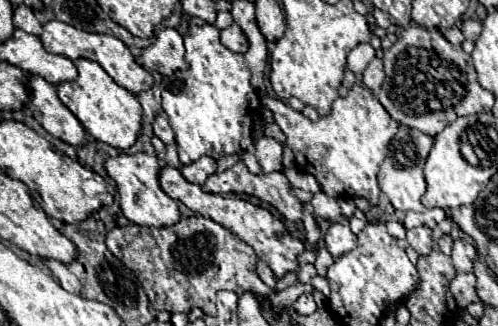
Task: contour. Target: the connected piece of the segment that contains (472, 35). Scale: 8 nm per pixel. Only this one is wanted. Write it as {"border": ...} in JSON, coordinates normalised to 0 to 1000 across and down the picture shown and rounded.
{"border":[[[936,58],[936,64],[928,64],[924,95],[932,101],[932,113],[936,113],[940,126],[956,126],[960,107],[964,107],[964,95],[968,95],[968,71],[948,64],[948,58]]]}

